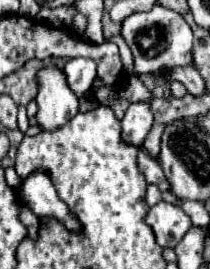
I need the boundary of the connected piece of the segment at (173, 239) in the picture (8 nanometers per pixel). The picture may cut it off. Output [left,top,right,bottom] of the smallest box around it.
[144,200,192,248]

